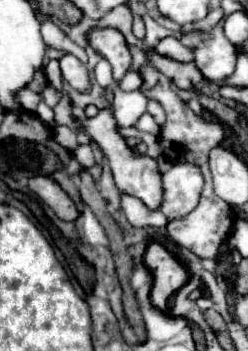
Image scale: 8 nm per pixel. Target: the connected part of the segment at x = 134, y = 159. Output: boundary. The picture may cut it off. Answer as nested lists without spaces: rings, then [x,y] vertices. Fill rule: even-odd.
[[[102,109],[100,111],[101,113],[97,117],[93,117],[93,119],[81,119],[79,127],[85,129],[85,133],[107,155],[117,189],[121,193],[125,193],[125,195],[133,195],[133,197],[141,199],[151,211],[157,211],[161,207],[161,201],[163,201],[163,185],[161,185],[161,175],[157,173],[155,159],[151,159],[149,155],[135,155],[135,151],[129,145],[125,145],[125,139],[117,133],[117,121],[115,121],[111,109]]]

